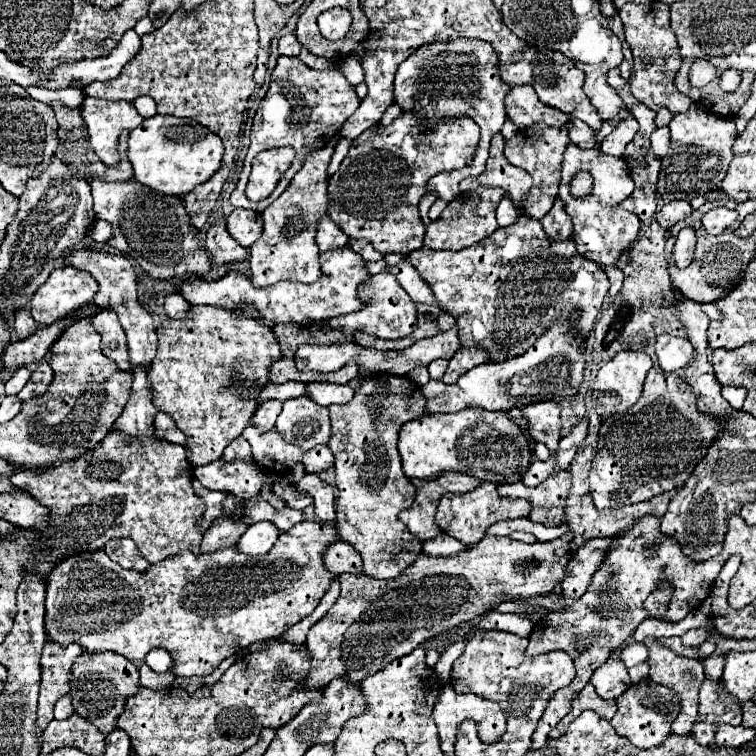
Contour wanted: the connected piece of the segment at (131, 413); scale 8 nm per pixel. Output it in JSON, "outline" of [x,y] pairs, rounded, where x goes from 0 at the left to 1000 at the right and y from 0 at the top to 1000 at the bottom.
{"outline":[[[183,485],[177,491],[177,507],[172,530],[164,538],[161,549],[151,560],[151,567],[167,573],[167,575],[198,575],[204,578],[204,552],[209,541],[201,536],[201,517],[196,515],[196,485]]]}

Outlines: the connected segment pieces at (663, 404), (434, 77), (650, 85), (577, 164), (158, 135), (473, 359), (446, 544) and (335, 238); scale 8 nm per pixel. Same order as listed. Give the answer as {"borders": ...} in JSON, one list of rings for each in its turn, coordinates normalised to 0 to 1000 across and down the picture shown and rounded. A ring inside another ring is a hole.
{"borders":[[[[865,483],[854,499],[849,525],[844,533],[828,546],[817,546],[817,552],[804,552],[794,562],[791,594],[783,607],[780,620],[780,652],[791,673],[812,671],[812,668],[839,668],[847,663],[860,663],[873,652],[899,647],[907,639],[907,631],[918,623],[918,615],[934,604],[937,591],[958,573],[958,562],[939,546],[929,546],[923,541],[921,525],[905,499],[897,493],[881,493],[870,483]]],[[[606,52],[598,57],[569,57],[548,67],[545,75],[540,75],[524,97],[521,104],[521,128],[524,136],[532,144],[545,144],[550,149],[561,152],[561,165],[574,168],[582,157],[598,155],[598,152],[619,152],[624,155],[638,179],[632,197],[627,202],[627,210],[616,224],[579,229],[566,239],[566,253],[577,253],[582,263],[601,263],[608,250],[606,242],[614,234],[635,231],[640,226],[643,210],[646,210],[646,194],[648,184],[661,176],[667,160],[669,160],[669,144],[667,144],[667,126],[672,123],[675,112],[661,104],[659,97],[659,78],[653,65],[643,54],[632,52]]],[[[862,1],[860,7],[828,4],[823,12],[817,12],[817,20],[823,25],[828,54],[839,78],[836,102],[831,104],[836,126],[857,139],[862,147],[873,147],[876,142],[881,142],[889,152],[894,152],[913,144],[913,128],[892,115],[892,102],[902,86],[902,75],[897,70],[892,41],[886,38],[886,7],[873,1]]],[[[759,189],[751,192],[746,202],[746,216],[743,216],[743,242],[741,242],[741,263],[749,271],[749,282],[754,284],[759,295],[759,319],[762,329],[770,340],[791,348],[794,353],[815,351],[820,343],[823,332],[844,313],[847,306],[847,290],[828,279],[820,276],[817,271],[828,263],[839,251],[839,239],[836,238],[828,213],[820,208],[807,208],[799,205],[788,197],[767,197]],[[775,226],[783,231],[783,253],[775,261],[759,261],[754,255],[754,237],[759,237],[762,229]]],[[[230,152],[190,157],[169,184],[169,210],[177,221],[177,237],[220,258],[246,258],[259,245],[272,242],[291,224],[294,202],[296,192],[286,176],[257,157],[238,157]]],[[[608,462],[598,475],[595,475],[595,483],[585,499],[587,507],[598,509],[601,504],[606,504],[606,499],[616,491],[622,491],[624,485],[632,485],[638,480],[646,480],[648,478],[648,470],[643,467],[643,462]]],[[[582,705],[579,710],[569,713],[569,716],[561,716],[558,718],[558,729],[563,734],[577,734],[577,737],[593,737],[593,734],[603,734],[608,729],[616,729],[622,724],[611,721],[608,716],[603,716],[601,710],[590,708],[590,705]]],[[[431,284],[421,292],[421,303],[418,303],[418,324],[423,329],[439,329],[439,327],[455,327],[460,324],[463,313],[458,313],[458,308],[452,308],[447,303],[447,298],[442,298],[442,292]]]]}

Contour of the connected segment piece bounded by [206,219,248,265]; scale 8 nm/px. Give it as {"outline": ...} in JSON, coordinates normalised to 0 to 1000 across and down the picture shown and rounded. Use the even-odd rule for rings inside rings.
{"outline":[[[286,292],[275,306],[272,306],[272,329],[278,335],[278,340],[283,343],[283,348],[296,351],[296,348],[312,348],[312,345],[323,345],[325,343],[325,329],[310,319],[304,313],[304,308],[299,306],[299,295]]]}

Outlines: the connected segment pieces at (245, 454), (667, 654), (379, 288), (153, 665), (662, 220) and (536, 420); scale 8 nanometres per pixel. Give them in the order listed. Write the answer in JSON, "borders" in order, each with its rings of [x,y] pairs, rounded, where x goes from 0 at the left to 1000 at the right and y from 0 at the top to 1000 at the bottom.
{"borders":[[[[315,578],[315,581],[310,581],[310,583],[299,591],[299,597],[296,597],[294,604],[296,604],[299,610],[307,610],[307,607],[325,607],[325,610],[333,610],[331,589],[325,589],[325,581],[323,581],[323,578]]],[[[854,843],[852,853],[857,856],[857,880],[860,880],[860,898],[881,906],[886,911],[894,911],[902,919],[902,940],[897,946],[897,951],[889,956],[889,967],[894,972],[915,972],[915,959],[918,959],[918,948],[923,946],[923,911],[931,901],[931,882],[929,877],[923,877],[921,872],[907,872],[894,866],[889,858],[878,858],[878,853],[865,845],[865,843]]],[[[513,358],[492,364],[489,372],[484,372],[476,385],[479,385],[476,393],[484,401],[484,406],[474,414],[434,422],[434,433],[450,435],[458,443],[468,443],[471,438],[481,438],[481,440],[489,440],[489,443],[497,443],[505,448],[537,446],[550,435],[550,401],[532,382],[532,377],[521,369],[521,364],[516,364]]],[[[201,858],[201,861],[193,866],[190,877],[193,877],[201,888],[217,890],[217,888],[228,885],[228,877],[230,877],[230,874],[228,874],[228,869],[225,869],[222,861],[217,861],[217,858]]],[[[886,266],[870,276],[868,292],[876,303],[889,303],[894,295],[907,290],[913,282],[915,282],[915,274],[910,266]]],[[[717,530],[701,538],[693,538],[690,544],[701,565],[701,578],[706,578],[706,583],[720,586],[728,594],[728,599],[735,599],[735,591],[741,583],[741,567],[743,567],[738,533]]]]}

